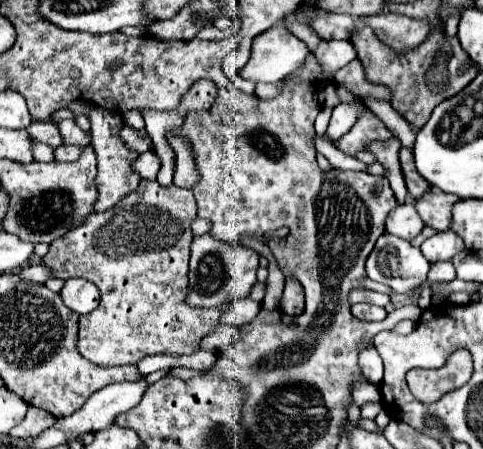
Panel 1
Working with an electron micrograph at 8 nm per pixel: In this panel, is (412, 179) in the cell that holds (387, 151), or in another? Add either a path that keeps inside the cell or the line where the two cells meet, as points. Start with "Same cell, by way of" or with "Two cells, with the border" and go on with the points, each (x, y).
Two cells, with the border (402, 146), (402, 148), (399, 150), (399, 160), (402, 175), (404, 176), (404, 181), (408, 190), (409, 198)

